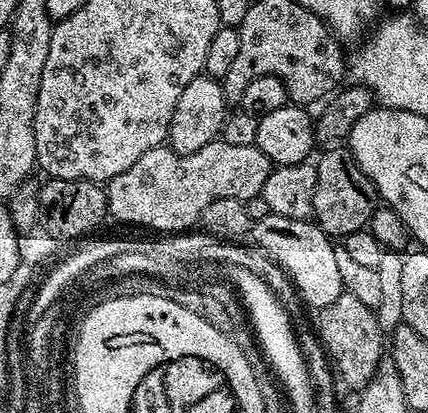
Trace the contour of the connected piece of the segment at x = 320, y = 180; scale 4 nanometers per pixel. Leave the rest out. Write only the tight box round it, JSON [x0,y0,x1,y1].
[313,145,377,237]

